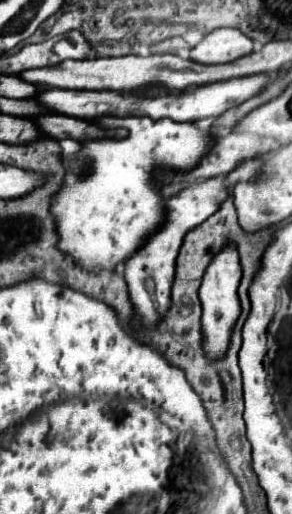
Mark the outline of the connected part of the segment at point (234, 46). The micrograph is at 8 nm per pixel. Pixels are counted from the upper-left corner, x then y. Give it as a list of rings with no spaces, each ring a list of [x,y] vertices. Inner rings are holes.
[[[221,27],[213,29],[203,37],[203,41],[191,49],[191,59],[203,65],[219,65],[235,61],[253,51],[253,41],[239,29]]]

